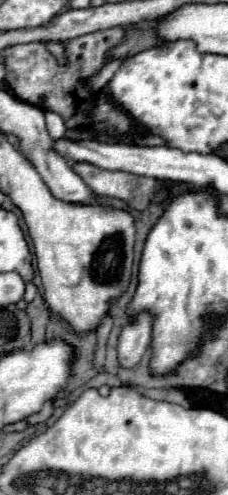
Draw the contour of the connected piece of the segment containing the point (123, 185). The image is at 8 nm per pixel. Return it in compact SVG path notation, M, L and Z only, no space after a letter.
M75 163L73 169L97 195L123 199L137 211L149 205L153 191L159 187L159 181L149 177L139 177L125 171L107 171L93 167L91 163Z

